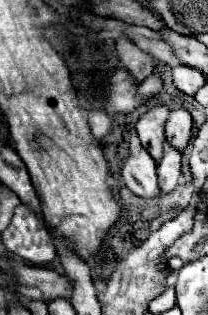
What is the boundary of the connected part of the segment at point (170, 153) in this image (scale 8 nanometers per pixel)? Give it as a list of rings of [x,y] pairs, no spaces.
[[[163,144],[165,152],[161,162],[157,164],[157,176],[159,176],[159,188],[161,192],[171,192],[177,182],[179,182],[179,174],[181,174],[181,152],[177,148],[171,148],[171,144]]]

